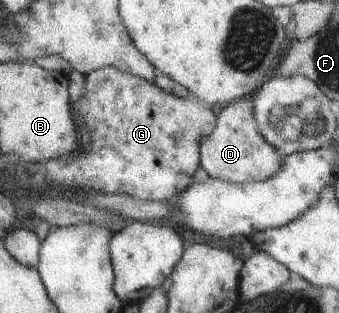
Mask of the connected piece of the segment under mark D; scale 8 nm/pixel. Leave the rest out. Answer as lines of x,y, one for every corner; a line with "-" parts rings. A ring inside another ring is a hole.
251,99
234,100
224,105
215,117
214,129
199,143
199,166
208,178
239,184
272,177
280,165
275,149
256,131

